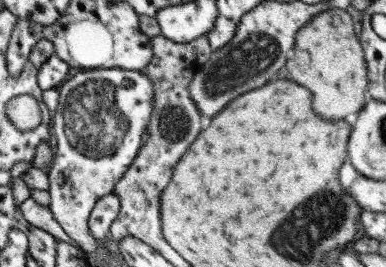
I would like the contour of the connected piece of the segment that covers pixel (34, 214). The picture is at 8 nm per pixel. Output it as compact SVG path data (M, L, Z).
M30 196L17 207L28 224L48 232L50 236L56 238L56 241L66 241L68 244L78 248L74 240L70 239L62 230L62 227L54 220L48 207L37 204Z

